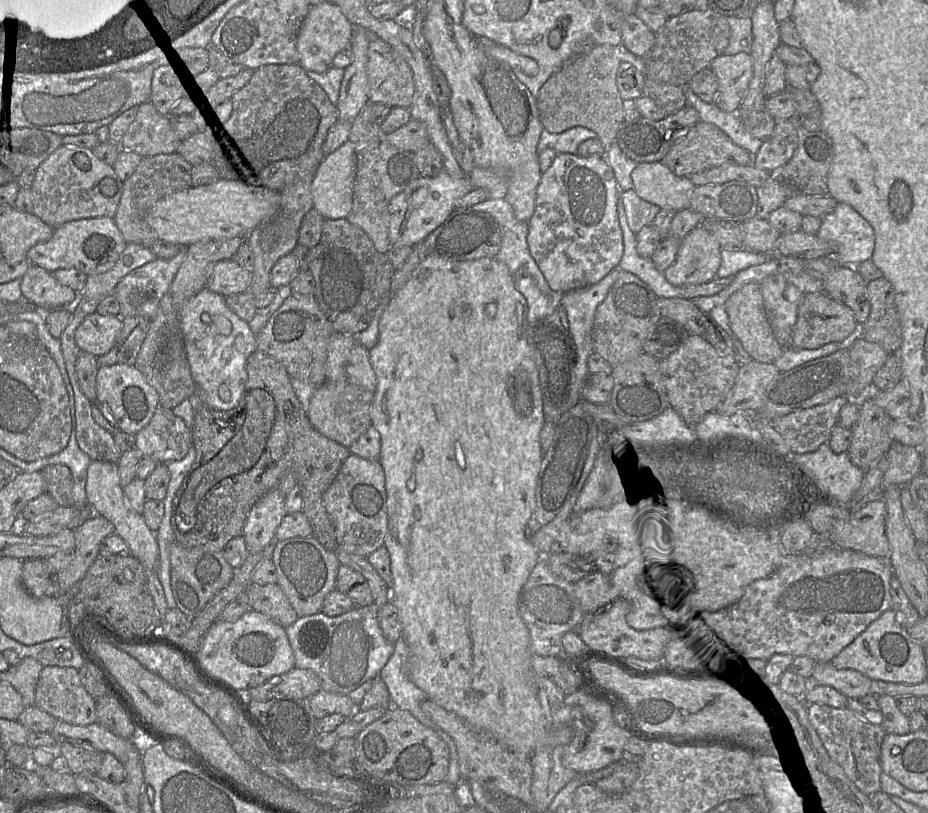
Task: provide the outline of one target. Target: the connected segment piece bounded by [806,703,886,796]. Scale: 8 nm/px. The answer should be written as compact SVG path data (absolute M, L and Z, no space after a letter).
M806 703L809 722L814 727L829 756L844 770L857 788L871 796L881 790L881 744L886 735L882 725L872 724L852 710L820 703Z

